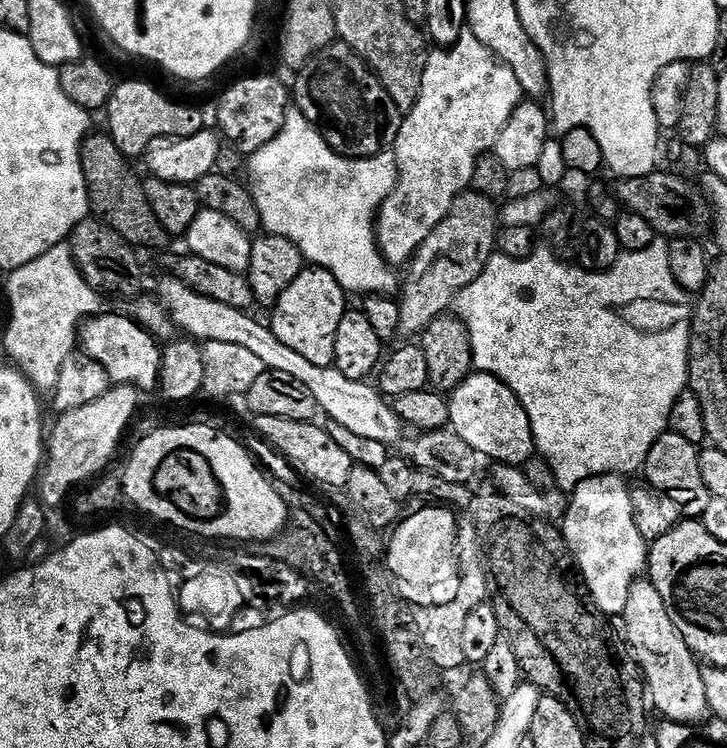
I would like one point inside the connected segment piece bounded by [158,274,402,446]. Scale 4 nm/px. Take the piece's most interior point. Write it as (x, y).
(352, 403)

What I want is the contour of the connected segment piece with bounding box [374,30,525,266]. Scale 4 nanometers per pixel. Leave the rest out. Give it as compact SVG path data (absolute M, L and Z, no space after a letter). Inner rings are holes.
M470 31L462 33L447 50L436 50L429 55L422 74L422 90L418 102L401 119L398 138L394 145L396 157L396 188L384 199L374 221L374 231L380 245L380 253L393 266L407 265L426 238L446 218L460 195L469 191L474 178L474 166L481 156L495 149L502 126L510 120L510 114L525 99L514 70L500 63L496 56Z

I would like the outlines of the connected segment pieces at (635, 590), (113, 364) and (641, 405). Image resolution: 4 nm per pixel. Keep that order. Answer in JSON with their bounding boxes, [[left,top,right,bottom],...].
[[622,578,710,726],[78,314,161,389],[454,238,693,489]]

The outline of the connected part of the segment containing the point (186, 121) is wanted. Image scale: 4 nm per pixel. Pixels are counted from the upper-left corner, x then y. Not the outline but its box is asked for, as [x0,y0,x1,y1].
[106,80,205,158]

